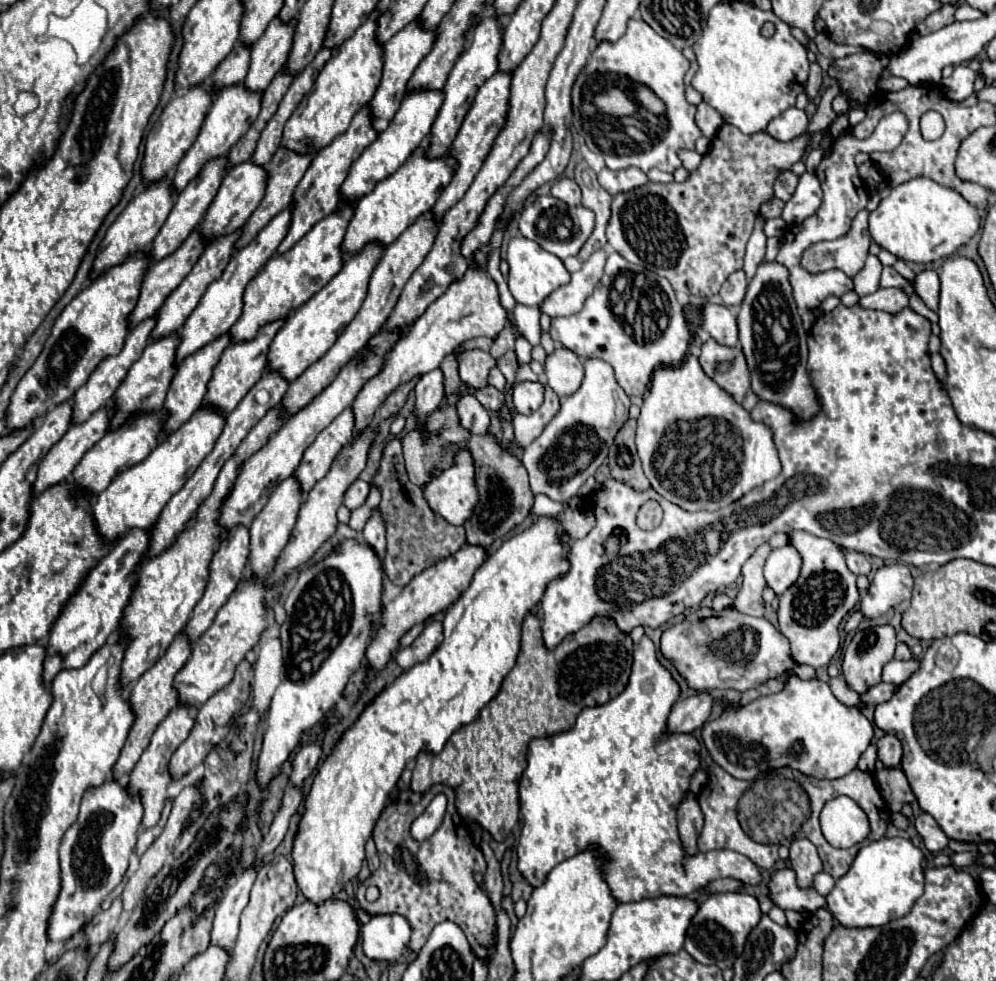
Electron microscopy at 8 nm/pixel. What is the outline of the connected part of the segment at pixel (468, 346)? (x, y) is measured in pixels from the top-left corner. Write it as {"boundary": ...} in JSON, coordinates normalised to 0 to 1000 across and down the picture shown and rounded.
{"boundary":[[[474,345],[470,349],[464,349],[462,351],[462,357],[474,357],[474,355],[482,355],[486,359],[490,359],[494,353],[494,347],[492,345]]]}

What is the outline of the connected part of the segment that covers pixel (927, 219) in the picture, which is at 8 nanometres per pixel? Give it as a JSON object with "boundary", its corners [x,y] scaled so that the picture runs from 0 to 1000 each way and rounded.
{"boundary":[[[918,181],[892,196],[878,216],[873,216],[871,234],[876,245],[904,265],[932,269],[961,257],[984,232],[984,220],[960,194],[948,192],[934,181]]]}

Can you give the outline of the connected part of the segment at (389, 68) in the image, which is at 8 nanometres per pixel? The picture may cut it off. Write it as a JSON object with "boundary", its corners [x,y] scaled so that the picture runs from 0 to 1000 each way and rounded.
{"boundary":[[[420,20],[412,22],[406,31],[402,31],[402,35],[398,35],[390,45],[386,45],[384,82],[382,82],[376,98],[373,98],[371,104],[369,104],[371,120],[373,120],[373,130],[376,130],[378,135],[384,135],[384,133],[390,130],[394,118],[396,118],[398,112],[402,110],[404,100],[408,98],[410,80],[416,75],[418,67],[422,65],[422,61],[426,59],[426,55],[430,55],[430,51],[434,51],[434,31],[424,31]]]}

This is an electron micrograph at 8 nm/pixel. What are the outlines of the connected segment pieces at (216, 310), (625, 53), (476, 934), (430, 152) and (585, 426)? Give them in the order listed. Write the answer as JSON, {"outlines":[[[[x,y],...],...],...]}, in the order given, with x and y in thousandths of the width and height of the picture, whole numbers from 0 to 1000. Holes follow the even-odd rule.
{"outlines":[[[[287,212],[285,216],[281,216],[279,220],[275,220],[267,228],[267,232],[263,232],[259,236],[259,241],[249,251],[245,251],[243,255],[239,255],[239,257],[233,259],[233,263],[231,263],[229,271],[225,273],[223,281],[209,292],[209,296],[201,304],[199,312],[189,322],[189,326],[185,328],[185,332],[181,334],[181,338],[179,338],[181,340],[181,351],[177,355],[177,373],[181,373],[187,363],[195,361],[197,357],[205,355],[213,347],[217,347],[223,340],[227,340],[231,336],[231,332],[241,324],[241,320],[243,320],[243,300],[245,300],[245,294],[263,275],[263,271],[277,259],[279,249],[283,247],[285,239],[289,236],[289,226],[291,226],[291,212]]],[[[637,18],[631,20],[631,31],[624,39],[620,39],[618,43],[602,43],[596,49],[590,65],[582,71],[580,80],[598,80],[598,75],[604,75],[606,80],[610,80],[610,75],[627,75],[637,84],[655,90],[657,96],[669,106],[669,116],[671,116],[669,137],[667,141],[663,141],[663,145],[659,145],[659,149],[655,149],[655,153],[647,153],[647,157],[631,157],[631,161],[624,161],[624,167],[620,167],[622,159],[604,157],[608,161],[610,171],[622,173],[622,171],[639,169],[647,175],[651,175],[653,171],[661,171],[665,175],[677,175],[683,169],[683,161],[679,153],[685,153],[685,151],[697,153],[697,145],[701,139],[705,139],[705,135],[697,126],[699,108],[691,106],[687,100],[689,71],[691,71],[691,61],[685,57],[685,53],[679,47],[675,47],[669,39],[659,35],[647,20],[637,20]]],[[[436,799],[418,818],[394,818],[392,822],[388,822],[388,826],[380,834],[378,844],[373,848],[373,854],[376,854],[378,864],[380,864],[382,883],[380,883],[380,887],[367,899],[361,901],[359,911],[357,911],[357,917],[359,917],[361,926],[365,926],[373,934],[376,932],[404,932],[412,940],[412,946],[414,946],[414,956],[412,956],[410,966],[414,966],[416,970],[420,970],[428,962],[428,958],[430,958],[434,946],[438,942],[442,942],[444,938],[452,938],[452,940],[464,944],[464,950],[468,952],[468,956],[470,956],[470,960],[472,960],[472,964],[474,964],[474,968],[476,968],[478,975],[492,977],[492,972],[496,970],[498,930],[496,930],[490,913],[482,907],[482,903],[476,897],[476,889],[486,889],[488,887],[488,879],[486,879],[486,873],[484,873],[482,864],[476,862],[476,858],[474,858],[472,846],[470,846],[468,838],[464,836],[464,832],[460,830],[458,822],[456,822],[456,813],[458,813],[456,803],[446,801],[446,799]],[[440,807],[446,807],[448,813],[450,813],[450,826],[448,826],[448,832],[444,836],[444,842],[432,854],[428,854],[426,858],[418,858],[418,856],[414,856],[414,852],[410,848],[412,846],[412,840],[414,840],[414,836],[418,832],[422,832],[426,828],[426,824],[430,822],[430,818]],[[369,903],[378,903],[382,907],[382,915],[378,919],[369,919],[365,915]]],[[[484,16],[480,27],[476,29],[474,33],[474,39],[468,47],[468,51],[460,57],[456,69],[452,71],[450,75],[450,82],[444,90],[444,96],[446,96],[446,104],[440,112],[440,118],[434,126],[434,133],[432,133],[432,141],[430,141],[430,149],[428,149],[428,155],[426,159],[436,163],[436,161],[442,161],[450,155],[454,143],[458,141],[460,137],[460,130],[470,114],[470,110],[474,108],[474,100],[478,98],[478,92],[500,71],[500,53],[502,53],[502,47],[504,47],[504,24],[498,16]]],[[[588,365],[586,379],[588,383],[584,393],[576,402],[564,406],[560,422],[548,434],[544,444],[528,455],[524,463],[524,473],[530,479],[536,504],[548,504],[564,514],[578,506],[588,487],[594,485],[606,471],[618,440],[631,428],[633,416],[633,406],[620,393],[610,369],[602,365]]]]}

